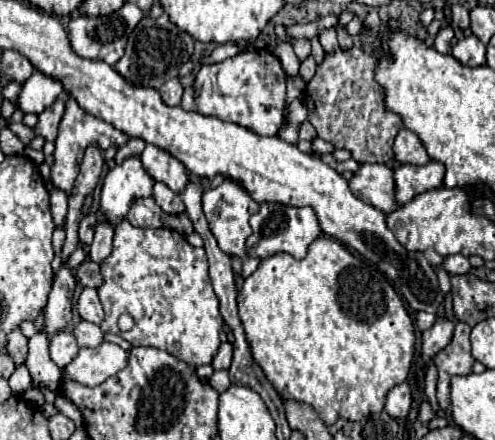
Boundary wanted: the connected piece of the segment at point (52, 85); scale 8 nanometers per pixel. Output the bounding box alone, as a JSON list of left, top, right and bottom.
[16,71,64,115]

